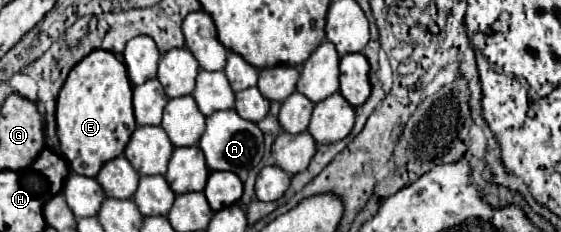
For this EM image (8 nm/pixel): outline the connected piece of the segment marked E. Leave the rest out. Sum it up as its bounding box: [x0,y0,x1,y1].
[56,52,134,178]

